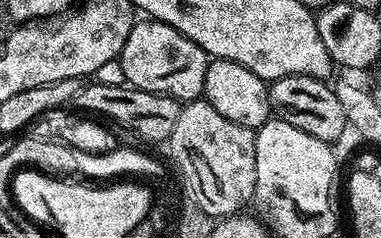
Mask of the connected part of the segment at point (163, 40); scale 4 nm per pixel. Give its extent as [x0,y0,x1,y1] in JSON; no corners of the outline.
[119,18,210,102]

